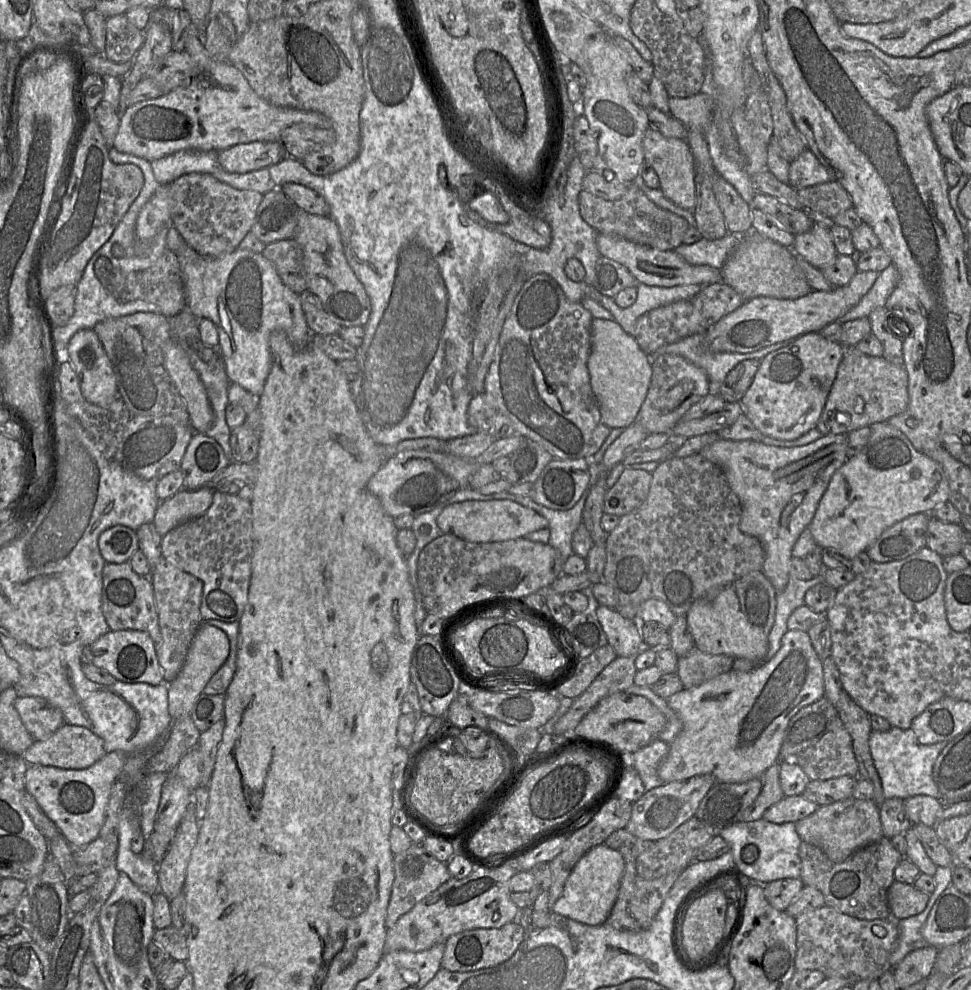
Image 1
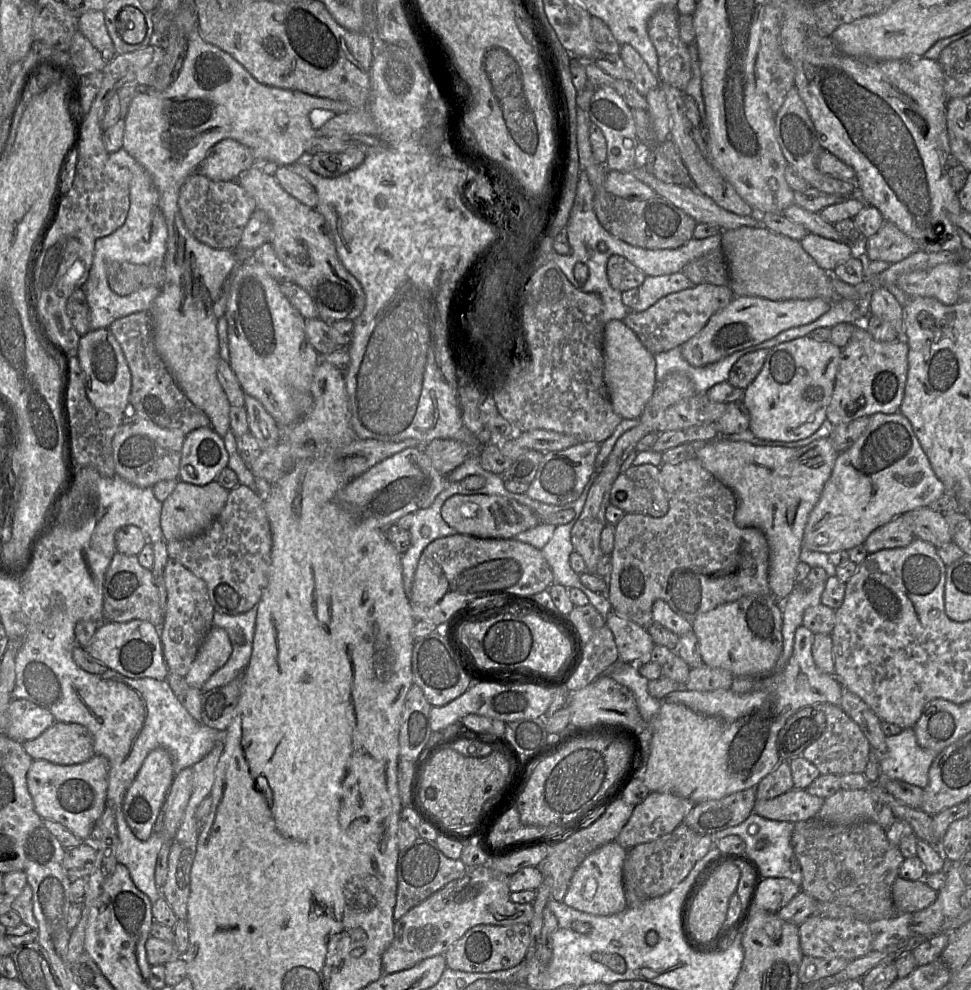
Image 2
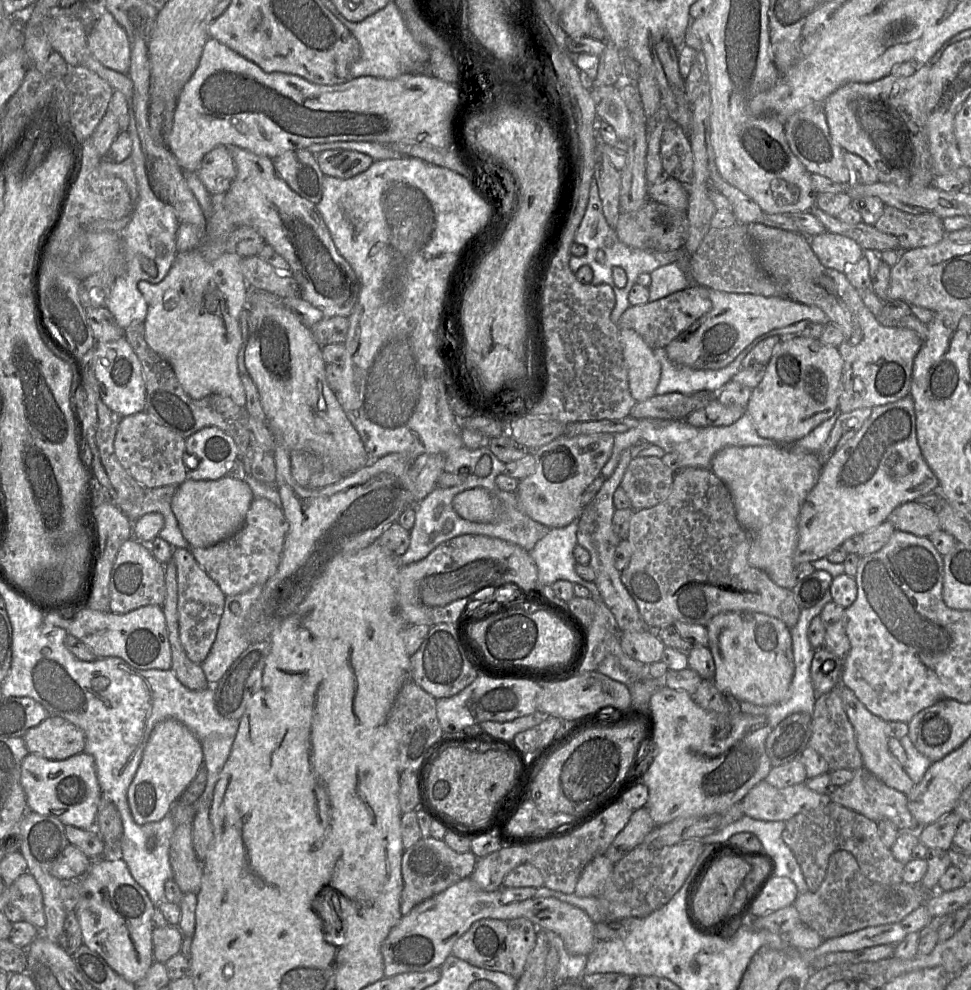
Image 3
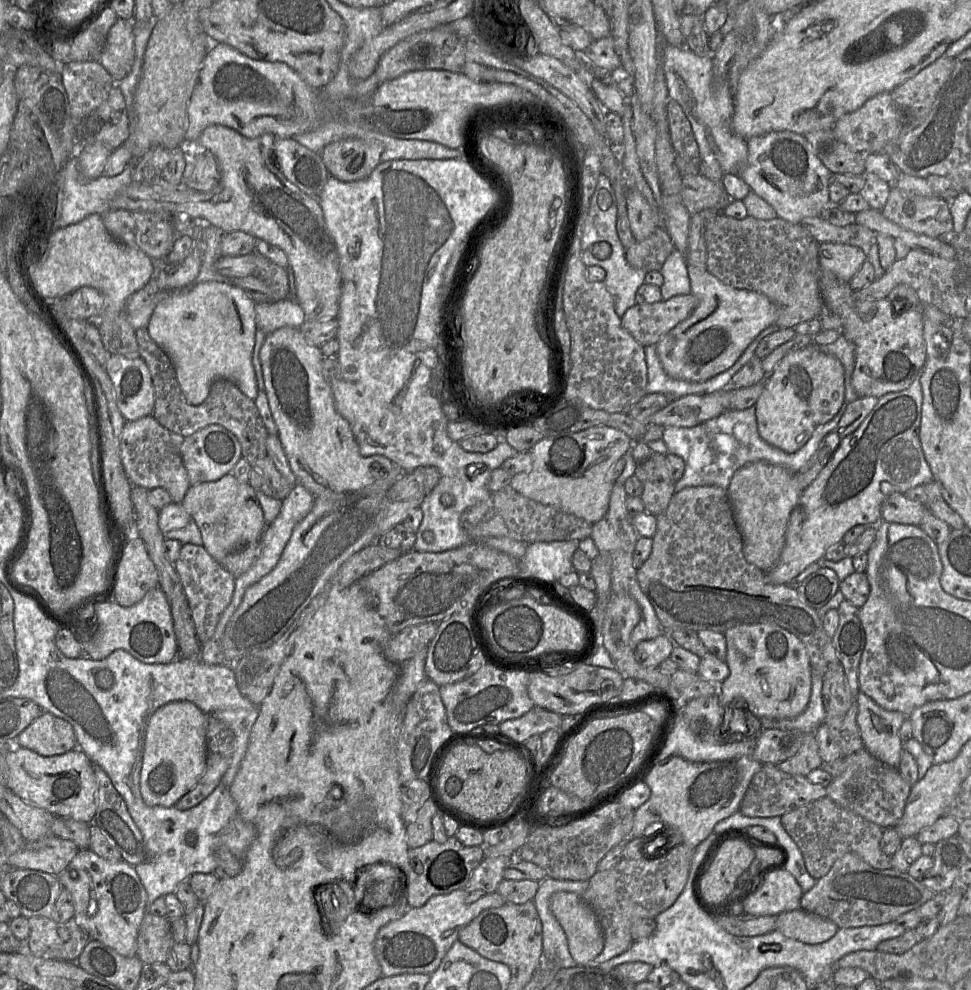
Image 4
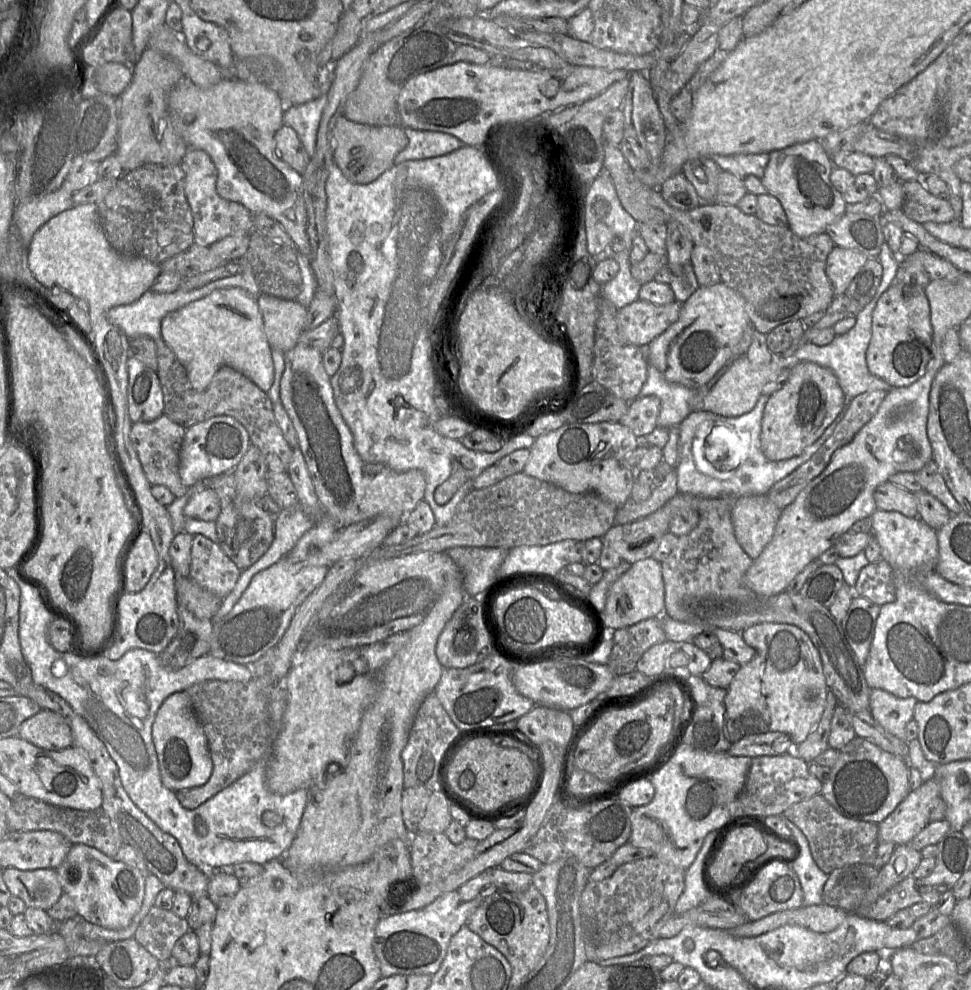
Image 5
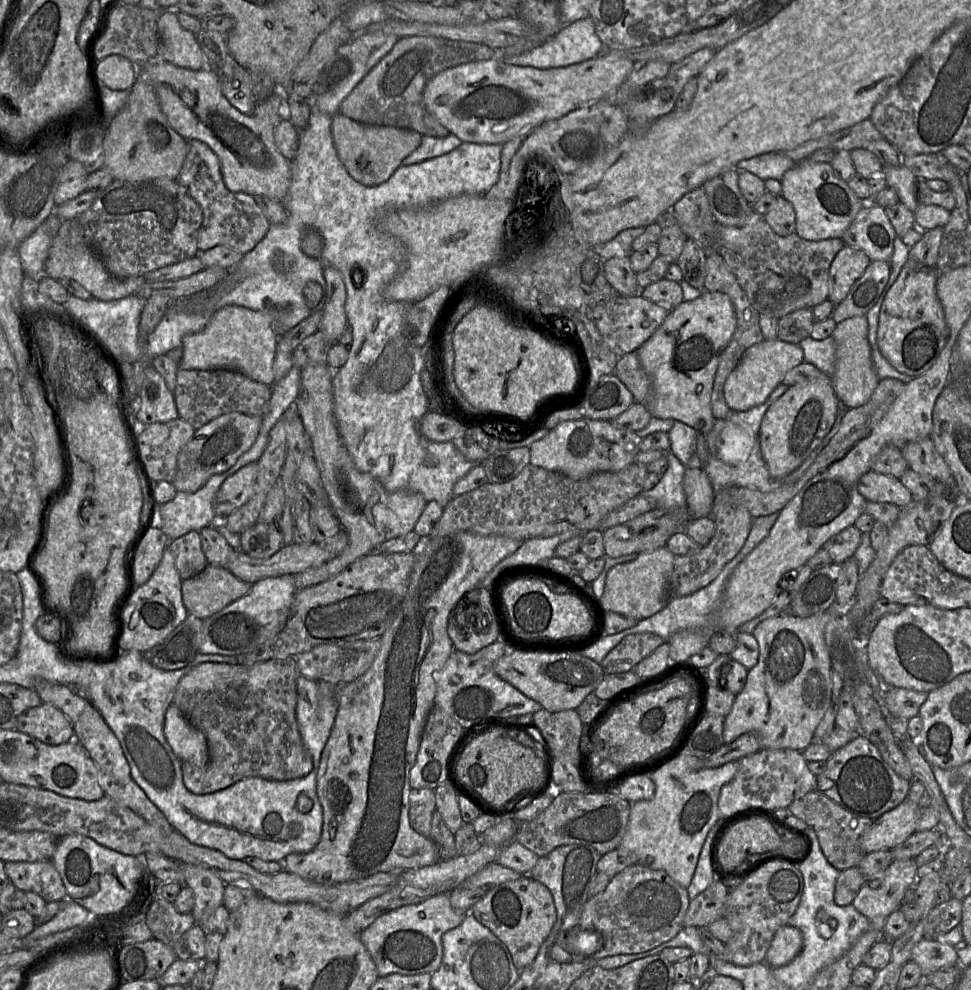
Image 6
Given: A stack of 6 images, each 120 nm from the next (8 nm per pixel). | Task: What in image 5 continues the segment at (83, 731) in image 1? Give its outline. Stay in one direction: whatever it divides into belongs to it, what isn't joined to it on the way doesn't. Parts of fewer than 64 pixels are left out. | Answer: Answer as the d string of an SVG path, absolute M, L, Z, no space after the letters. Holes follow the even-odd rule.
M46 709L25 720L19 727L18 737L45 750L58 751L72 746L72 732L67 720Z

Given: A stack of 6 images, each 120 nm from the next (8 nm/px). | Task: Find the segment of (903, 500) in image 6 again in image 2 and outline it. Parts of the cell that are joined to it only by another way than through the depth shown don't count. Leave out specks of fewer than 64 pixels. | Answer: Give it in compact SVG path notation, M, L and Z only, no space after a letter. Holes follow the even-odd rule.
M930 506L919 507L904 514L911 519L916 538L929 542L936 548L952 541L944 515L934 511Z

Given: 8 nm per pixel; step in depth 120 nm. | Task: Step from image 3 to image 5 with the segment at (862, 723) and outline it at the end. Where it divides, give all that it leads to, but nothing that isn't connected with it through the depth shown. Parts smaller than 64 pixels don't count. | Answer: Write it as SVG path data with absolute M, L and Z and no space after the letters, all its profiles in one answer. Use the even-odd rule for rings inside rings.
M872 689L870 713L887 732L907 741L906 725L913 719L917 703L918 700L914 697L899 698L885 690Z

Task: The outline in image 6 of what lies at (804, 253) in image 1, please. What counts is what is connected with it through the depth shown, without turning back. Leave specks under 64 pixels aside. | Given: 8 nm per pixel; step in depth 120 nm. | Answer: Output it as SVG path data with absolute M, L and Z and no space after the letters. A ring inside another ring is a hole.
M844 245L836 254L829 269L828 299L835 305L844 300L870 262L871 259L862 250Z

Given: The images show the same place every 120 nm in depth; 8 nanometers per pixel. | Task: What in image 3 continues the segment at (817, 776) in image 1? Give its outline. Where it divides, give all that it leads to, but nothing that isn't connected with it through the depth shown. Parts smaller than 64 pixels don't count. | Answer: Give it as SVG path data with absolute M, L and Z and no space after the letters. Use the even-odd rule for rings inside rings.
M840 684L827 694L816 699L814 712L812 714L812 736L809 746L812 747L827 762L829 771L838 769L857 770L864 767L863 758L856 741L855 729L850 722L841 698Z

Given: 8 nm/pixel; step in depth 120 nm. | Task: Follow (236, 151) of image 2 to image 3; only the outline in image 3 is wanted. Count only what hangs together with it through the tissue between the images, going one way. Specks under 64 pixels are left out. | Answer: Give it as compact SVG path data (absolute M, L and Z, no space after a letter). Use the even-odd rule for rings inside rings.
M218 145L206 153L197 170L198 178L211 196L225 194L236 174L236 165L225 145Z

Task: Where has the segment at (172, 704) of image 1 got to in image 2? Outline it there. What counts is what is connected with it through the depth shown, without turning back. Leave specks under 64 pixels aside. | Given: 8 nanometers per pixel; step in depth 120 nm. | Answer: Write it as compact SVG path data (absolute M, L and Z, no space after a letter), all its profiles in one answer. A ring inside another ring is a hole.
M213 626L185 675L186 682L201 689L210 676L228 661L231 653L232 644L227 632L223 628Z

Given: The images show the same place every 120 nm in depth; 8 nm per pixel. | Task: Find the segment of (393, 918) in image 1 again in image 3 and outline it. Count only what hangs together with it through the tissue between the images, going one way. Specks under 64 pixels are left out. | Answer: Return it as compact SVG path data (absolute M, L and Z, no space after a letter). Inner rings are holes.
M432 837L420 839L414 846L404 850L402 856L403 890L401 895L401 914L408 915L423 901L445 891L460 880L470 877L478 858L471 852L457 853L443 840Z

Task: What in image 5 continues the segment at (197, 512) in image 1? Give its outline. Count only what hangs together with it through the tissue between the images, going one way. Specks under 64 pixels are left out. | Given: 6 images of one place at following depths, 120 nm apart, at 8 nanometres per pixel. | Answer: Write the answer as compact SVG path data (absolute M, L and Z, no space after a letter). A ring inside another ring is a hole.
M231 472L210 478L207 488L215 490L221 499L221 512L215 521L218 541L225 554L243 571L271 546L275 517L263 508L262 499L238 502L236 484Z

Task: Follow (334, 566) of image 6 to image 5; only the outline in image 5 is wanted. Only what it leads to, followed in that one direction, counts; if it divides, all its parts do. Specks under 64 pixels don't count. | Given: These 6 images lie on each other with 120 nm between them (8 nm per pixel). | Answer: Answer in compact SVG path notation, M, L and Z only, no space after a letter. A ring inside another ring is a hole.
M298 342L284 353L285 368L280 380L280 400L297 433L300 449L315 493L326 515L339 527L384 514L405 523L408 514L423 500L426 480L423 472L398 472L382 463L365 462L357 453L353 435L342 418L325 372L322 353Z

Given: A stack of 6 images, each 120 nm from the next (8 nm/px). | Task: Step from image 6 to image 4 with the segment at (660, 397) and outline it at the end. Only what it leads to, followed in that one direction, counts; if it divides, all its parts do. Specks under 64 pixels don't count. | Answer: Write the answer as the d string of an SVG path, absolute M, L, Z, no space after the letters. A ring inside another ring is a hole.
M688 262L687 271L697 305L687 319L660 339L656 351L667 375L702 382L729 369L760 332L775 324L779 308L764 294L724 284Z

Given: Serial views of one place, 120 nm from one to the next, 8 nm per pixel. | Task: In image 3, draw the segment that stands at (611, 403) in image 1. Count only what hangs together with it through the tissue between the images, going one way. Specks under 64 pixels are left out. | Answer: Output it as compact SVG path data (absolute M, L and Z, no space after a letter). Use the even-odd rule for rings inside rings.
M620 328L619 335L631 396L636 402L643 402L655 395L661 365L653 350L633 329Z

